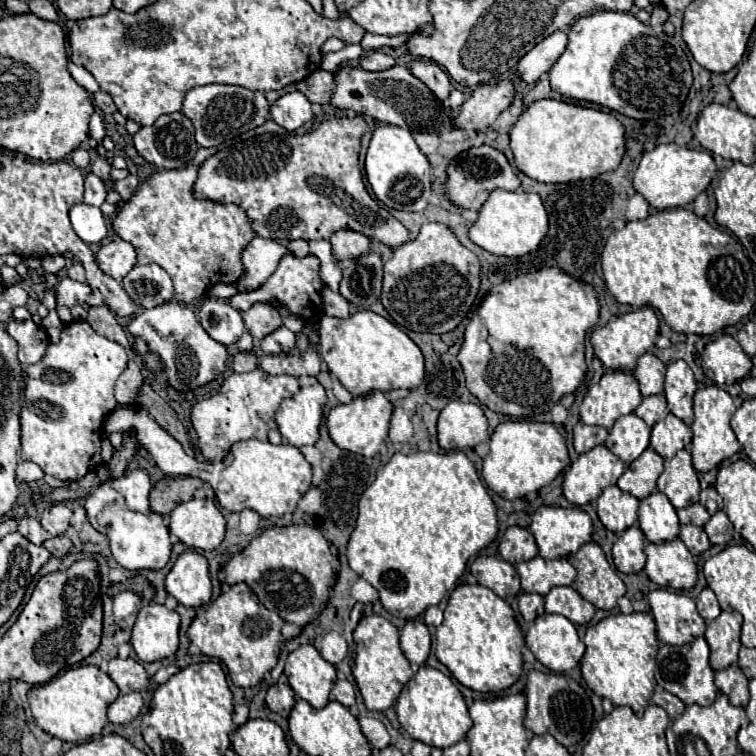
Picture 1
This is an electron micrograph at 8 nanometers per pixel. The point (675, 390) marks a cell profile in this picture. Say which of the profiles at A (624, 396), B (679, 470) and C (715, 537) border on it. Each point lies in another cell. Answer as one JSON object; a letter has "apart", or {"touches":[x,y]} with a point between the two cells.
{"A":"apart","B":"apart","C":"apart"}

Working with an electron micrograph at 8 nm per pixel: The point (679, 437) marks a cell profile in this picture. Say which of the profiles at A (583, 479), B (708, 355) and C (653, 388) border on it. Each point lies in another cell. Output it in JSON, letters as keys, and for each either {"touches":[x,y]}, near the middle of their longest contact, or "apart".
{"A":"apart","B":"apart","C":"apart"}

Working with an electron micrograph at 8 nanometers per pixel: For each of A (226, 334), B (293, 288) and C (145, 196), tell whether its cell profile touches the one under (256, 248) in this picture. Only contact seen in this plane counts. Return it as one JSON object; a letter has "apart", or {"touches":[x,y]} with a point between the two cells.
{"A":"apart","B":{"touches":[271,274]},"C":{"touches":[241,260]}}

